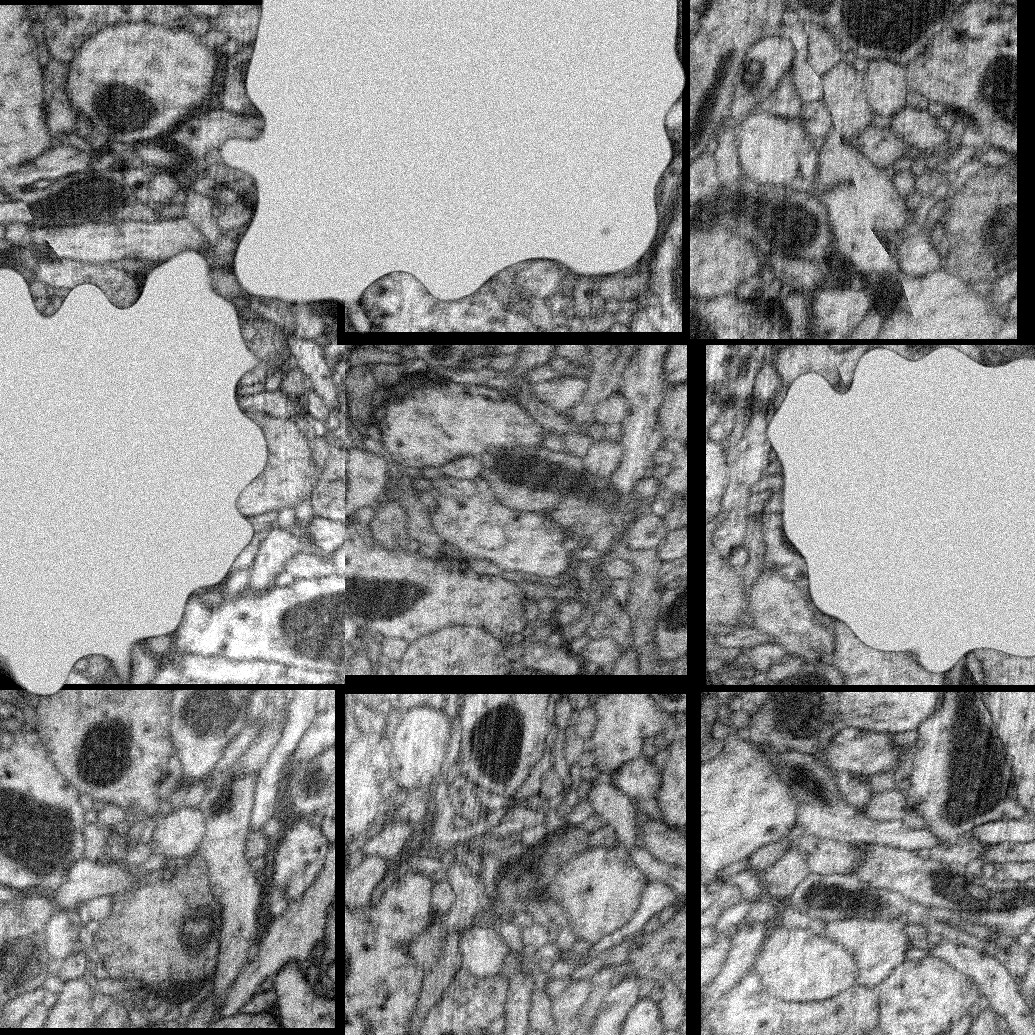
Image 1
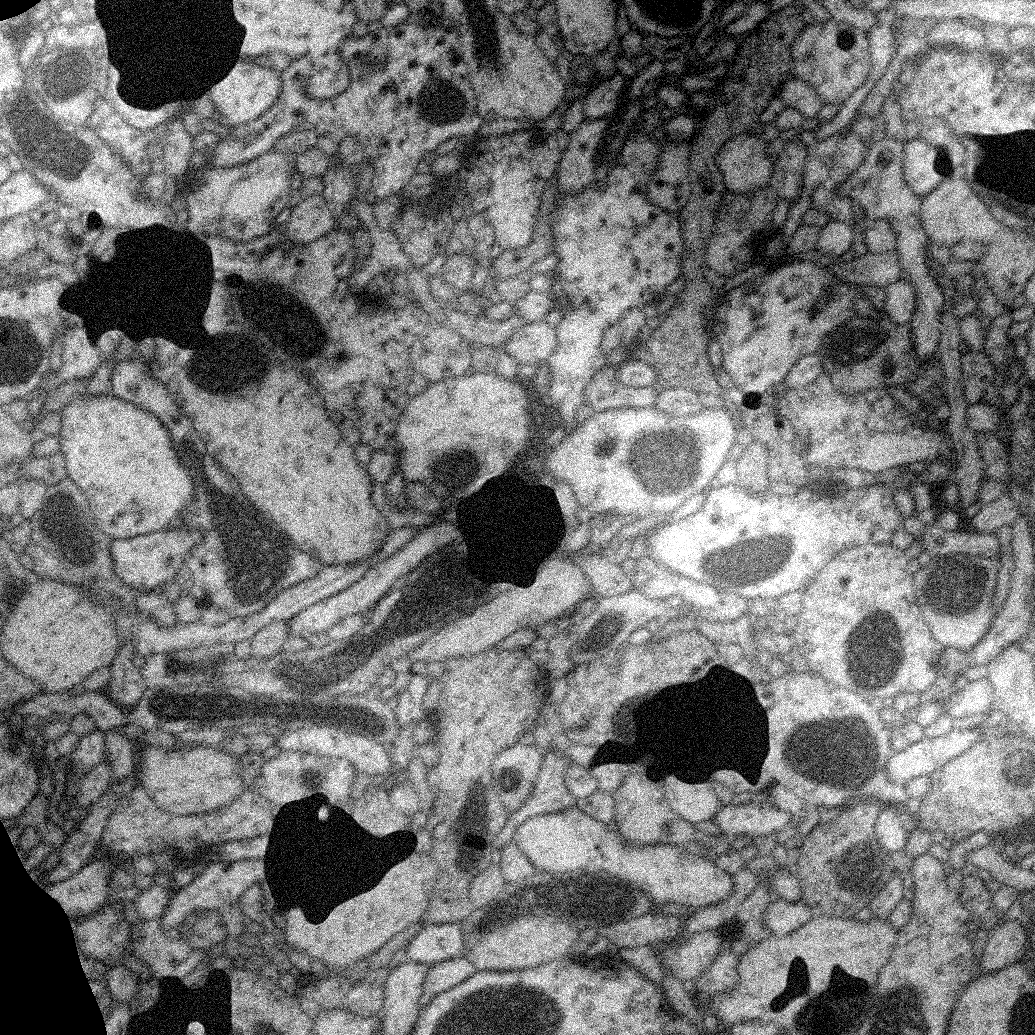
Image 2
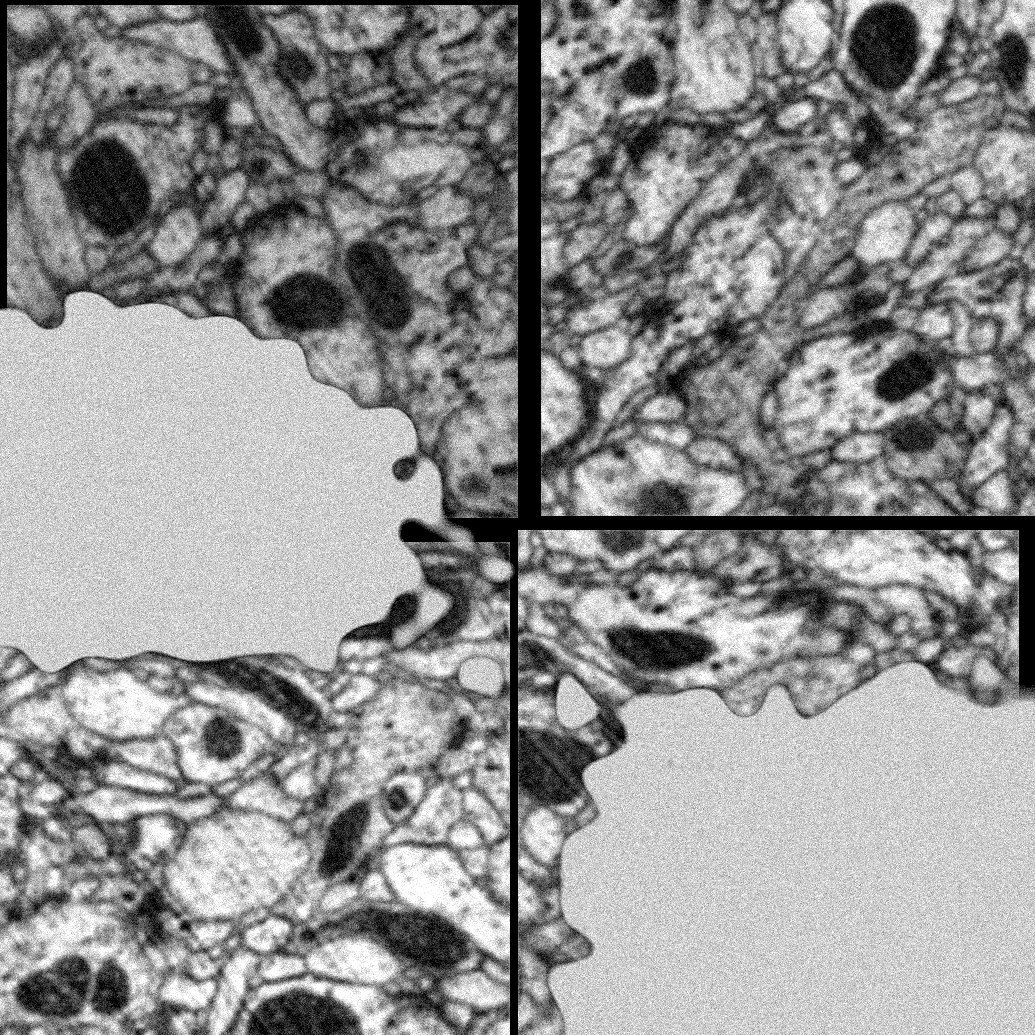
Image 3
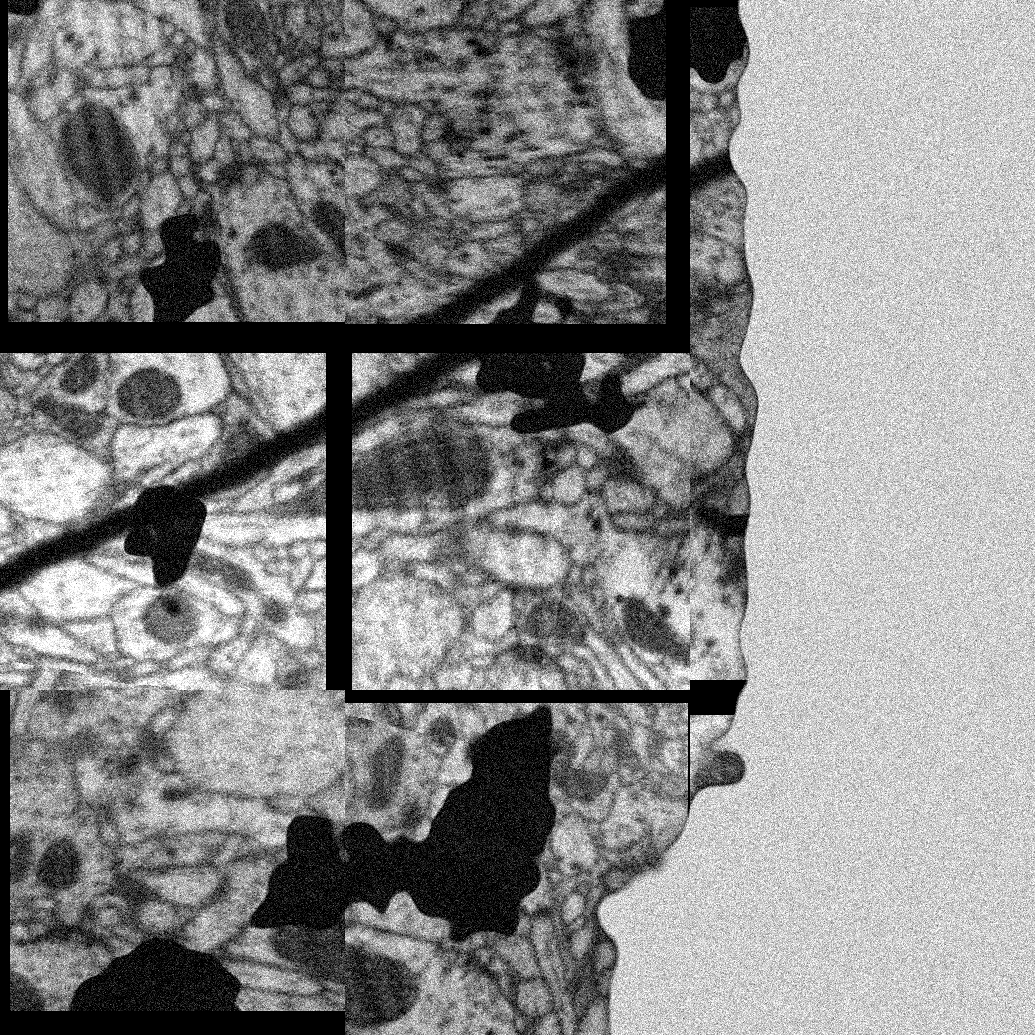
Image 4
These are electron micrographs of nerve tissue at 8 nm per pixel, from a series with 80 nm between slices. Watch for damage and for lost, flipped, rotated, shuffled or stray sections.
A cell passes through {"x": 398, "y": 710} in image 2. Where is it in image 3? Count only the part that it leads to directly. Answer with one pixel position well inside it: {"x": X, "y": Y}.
{"x": 362, "y": 689}

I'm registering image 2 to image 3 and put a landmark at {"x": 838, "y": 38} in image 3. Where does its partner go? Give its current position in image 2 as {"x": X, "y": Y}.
{"x": 622, "y": 3}

